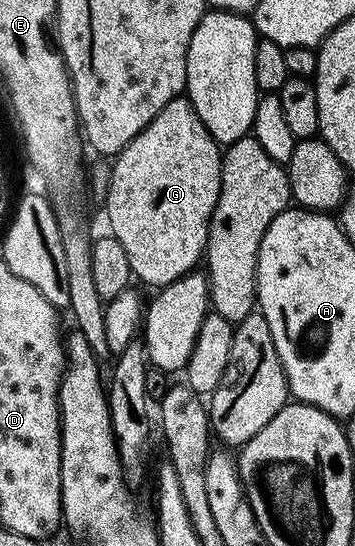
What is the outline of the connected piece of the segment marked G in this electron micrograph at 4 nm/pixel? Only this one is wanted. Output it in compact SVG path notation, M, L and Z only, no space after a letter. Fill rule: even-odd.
M185 95L171 99L116 155L109 190L105 193L105 217L109 220L108 232L123 243L123 251L127 251L131 271L138 282L141 280L152 287L170 285L202 264L211 215L221 190L222 156L222 146L203 127L203 119L199 119Z

